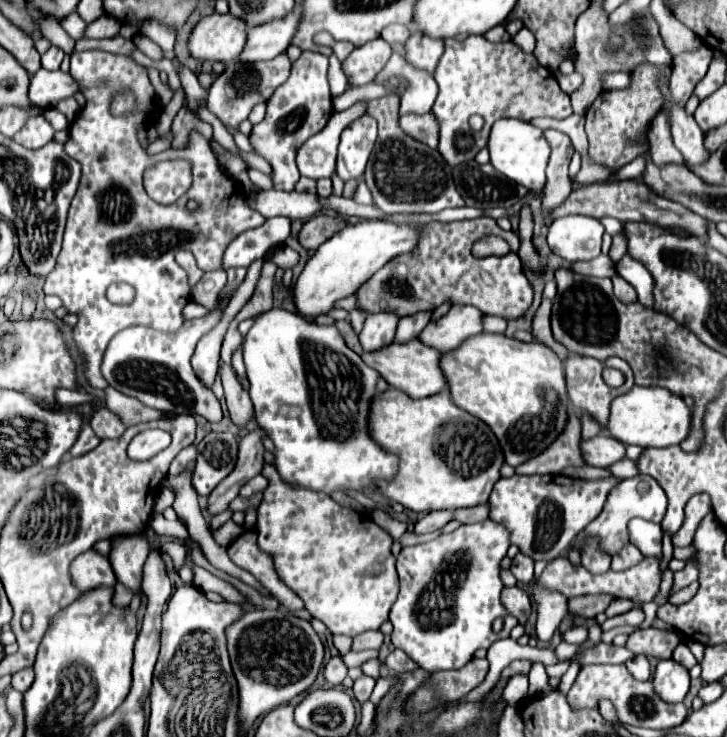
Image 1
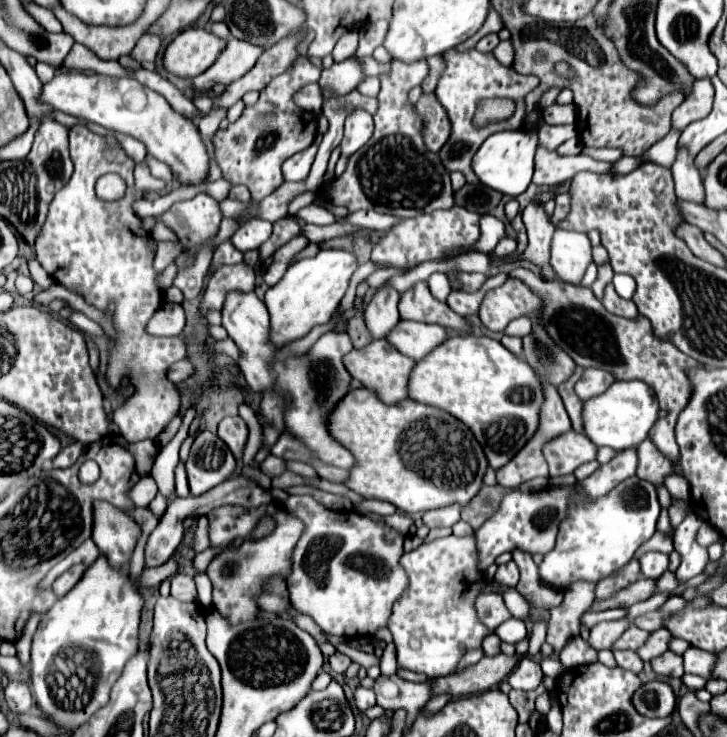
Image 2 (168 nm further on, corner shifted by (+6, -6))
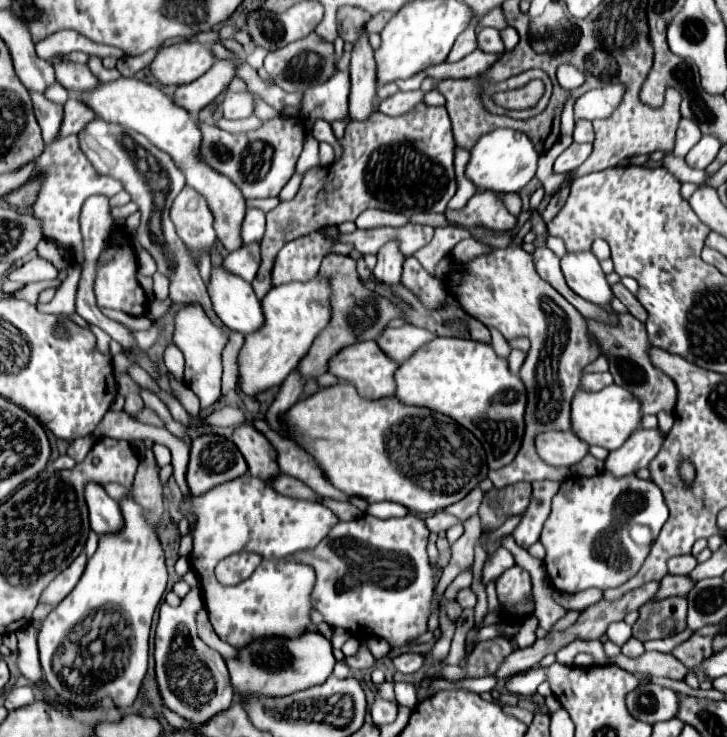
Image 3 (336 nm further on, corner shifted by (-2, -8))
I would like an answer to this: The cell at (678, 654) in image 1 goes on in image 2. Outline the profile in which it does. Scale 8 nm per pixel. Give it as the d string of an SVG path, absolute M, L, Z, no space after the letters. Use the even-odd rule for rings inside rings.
M664 652L656 658L652 658L652 670L660 676L668 676L668 678L682 678L684 676L684 668L682 668L682 656L674 654L674 652Z

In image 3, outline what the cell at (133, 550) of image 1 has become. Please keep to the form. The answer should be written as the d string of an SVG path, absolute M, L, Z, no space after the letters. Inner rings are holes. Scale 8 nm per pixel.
M88 484L86 500L90 510L90 526L96 534L116 534L124 528L122 510L116 500L112 500L104 488L98 484Z

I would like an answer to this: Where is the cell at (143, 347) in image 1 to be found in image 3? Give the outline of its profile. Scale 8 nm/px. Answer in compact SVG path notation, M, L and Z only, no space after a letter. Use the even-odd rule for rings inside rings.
M244 244L240 250L230 252L222 264L224 270L244 278L246 282L252 282L256 278L258 266L260 266L260 246L258 244Z

